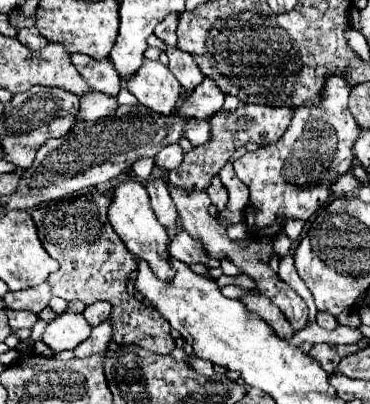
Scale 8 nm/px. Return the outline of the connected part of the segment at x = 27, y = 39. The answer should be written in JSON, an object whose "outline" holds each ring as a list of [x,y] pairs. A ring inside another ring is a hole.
{"outline":[[[30,27],[30,29],[20,29],[18,35],[16,35],[22,45],[26,45],[28,49],[44,49],[48,45],[48,41],[44,37],[40,37],[38,29],[36,27]]]}

